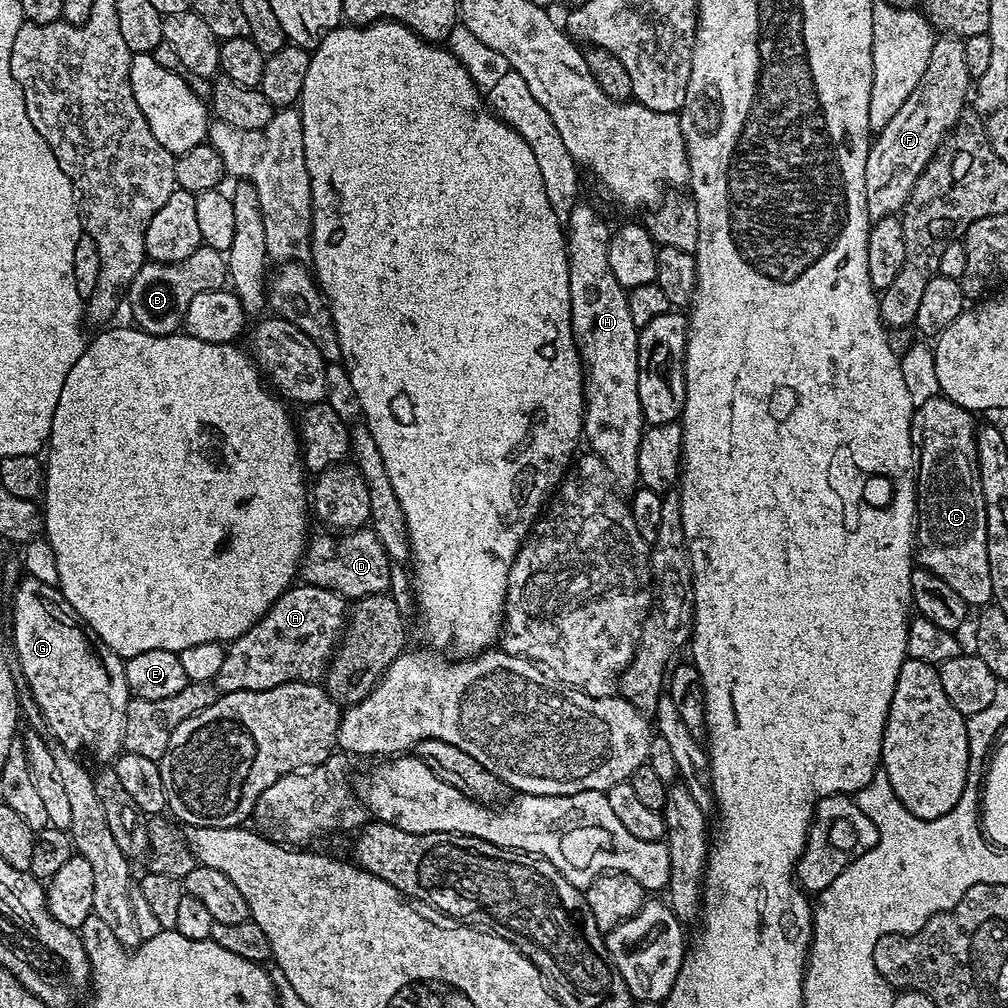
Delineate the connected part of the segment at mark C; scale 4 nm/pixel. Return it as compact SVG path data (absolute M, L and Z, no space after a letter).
M942 394L915 405L912 413L912 442L918 449L918 467L915 469L916 527L914 529L914 556L919 567L938 574L970 606L984 606L992 600L990 586L990 558L986 558L986 498L978 474L976 430L978 420L973 413Z

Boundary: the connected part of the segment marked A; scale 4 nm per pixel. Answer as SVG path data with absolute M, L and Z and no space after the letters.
M297 583L288 588L270 610L246 634L227 645L222 670L218 670L214 681L221 693L241 692L242 690L270 690L274 686L289 684L295 680L316 682L328 670L328 661L336 651L346 627L346 600L334 590L319 588L313 584Z

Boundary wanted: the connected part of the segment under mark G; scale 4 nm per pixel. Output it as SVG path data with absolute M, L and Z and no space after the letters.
M25 575L12 596L12 632L10 644L19 675L26 690L34 698L38 710L44 715L43 727L52 731L51 739L77 757L89 756L104 766L121 755L124 742L124 723L128 713L128 687L124 673L124 660L101 644L92 634L87 622L60 595L59 587L44 585L34 577Z

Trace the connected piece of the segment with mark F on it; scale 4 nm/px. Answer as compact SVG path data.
M951 34L941 35L934 42L934 50L930 50L926 70L920 73L918 86L898 106L898 114L886 122L881 132L875 133L868 149L866 158L866 198L868 199L868 214L873 221L878 221L884 216L897 215L903 209L905 202L910 198L910 190L914 190L914 182L926 170L926 166L934 158L934 154L940 149L940 143L945 136L952 131L958 118L966 110L966 96L964 91L969 91L970 77L966 66L966 53L964 51L964 40L959 36Z

